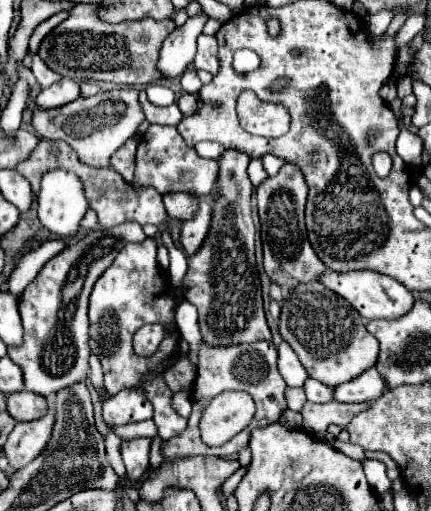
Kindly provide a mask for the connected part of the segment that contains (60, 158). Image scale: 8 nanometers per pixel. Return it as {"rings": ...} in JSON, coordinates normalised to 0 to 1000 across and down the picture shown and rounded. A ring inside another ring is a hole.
{"rings":[[[95,274],[86,282],[86,290],[77,294],[77,301],[67,301],[63,313],[39,321],[39,337],[49,337],[72,356],[72,368],[86,380],[95,344],[104,337],[114,337],[118,329],[132,329],[132,325],[137,329],[142,325],[169,325],[169,337],[188,348],[188,356],[197,356],[197,329],[202,325],[188,321],[174,294],[151,278]]]}

